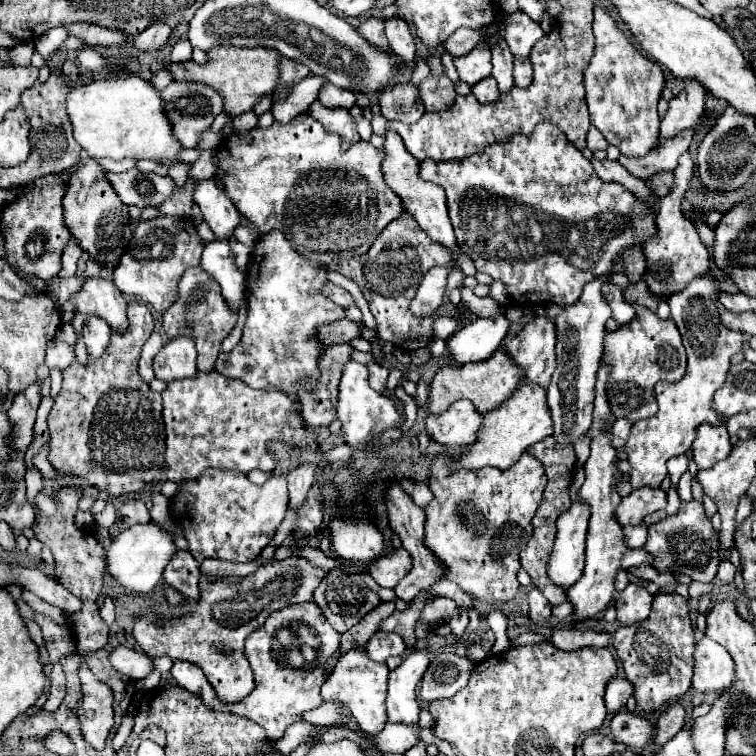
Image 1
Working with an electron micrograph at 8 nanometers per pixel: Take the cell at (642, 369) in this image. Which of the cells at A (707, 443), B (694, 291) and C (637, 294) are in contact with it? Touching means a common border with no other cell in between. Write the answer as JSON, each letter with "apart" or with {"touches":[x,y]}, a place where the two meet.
{"A":"apart","B":{"touches":[666,381]},"C":{"touches":[645,306]}}

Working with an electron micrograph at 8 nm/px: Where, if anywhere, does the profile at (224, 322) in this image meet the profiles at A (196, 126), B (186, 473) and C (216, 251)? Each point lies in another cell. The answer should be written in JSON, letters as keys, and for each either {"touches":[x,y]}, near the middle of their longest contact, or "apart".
{"A":"apart","B":{"touches":[205,371]},"C":{"touches":[218,288]}}

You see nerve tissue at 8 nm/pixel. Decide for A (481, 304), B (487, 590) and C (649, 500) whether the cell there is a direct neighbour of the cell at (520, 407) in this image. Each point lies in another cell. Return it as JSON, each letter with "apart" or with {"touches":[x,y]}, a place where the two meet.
{"A":"apart","B":{"touches":[487,465]},"C":"apart"}

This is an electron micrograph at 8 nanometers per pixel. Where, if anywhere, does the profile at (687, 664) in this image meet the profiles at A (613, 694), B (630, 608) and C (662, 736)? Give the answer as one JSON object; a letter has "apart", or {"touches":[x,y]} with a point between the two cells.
{"A":{"touches":[630,684]},"B":{"touches":[642,619]},"C":{"touches":[667,704]}}

